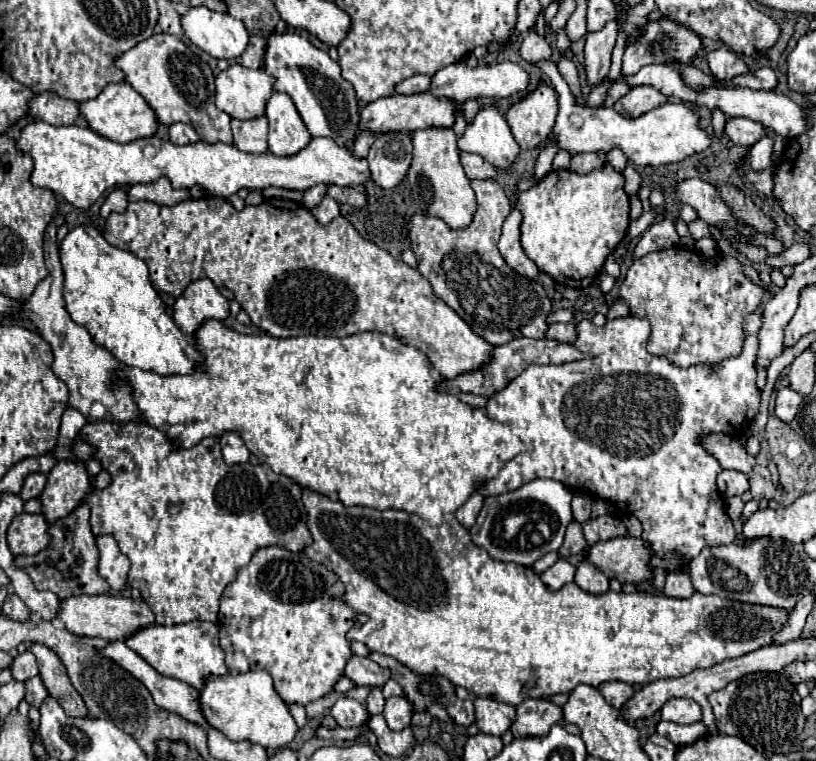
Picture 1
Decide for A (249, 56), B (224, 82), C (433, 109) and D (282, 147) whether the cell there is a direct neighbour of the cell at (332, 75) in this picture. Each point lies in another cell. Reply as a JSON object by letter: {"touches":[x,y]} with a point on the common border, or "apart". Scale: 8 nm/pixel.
{"A":{"touches":[263,51]},"B":{"touches":[271,76]},"C":{"touches":[358,120]},"D":{"touches":[297,110]}}

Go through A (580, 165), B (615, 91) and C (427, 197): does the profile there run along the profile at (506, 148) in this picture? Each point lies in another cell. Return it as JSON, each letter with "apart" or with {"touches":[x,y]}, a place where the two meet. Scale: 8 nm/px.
{"A":"apart","B":"apart","C":{"touches":[457,145]}}

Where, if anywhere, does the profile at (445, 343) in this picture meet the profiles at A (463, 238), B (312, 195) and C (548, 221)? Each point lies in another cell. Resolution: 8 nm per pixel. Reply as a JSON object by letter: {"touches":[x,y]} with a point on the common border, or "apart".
{"A":{"touches":[452,308]},"B":{"touches":[305,206]},"C":"apart"}

